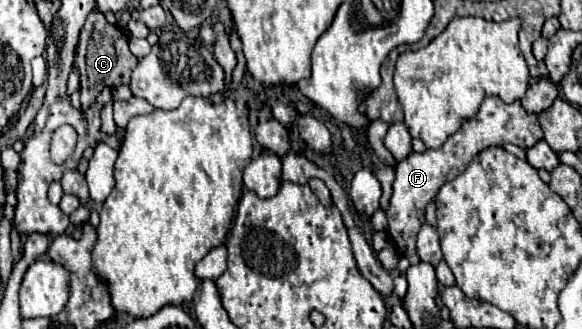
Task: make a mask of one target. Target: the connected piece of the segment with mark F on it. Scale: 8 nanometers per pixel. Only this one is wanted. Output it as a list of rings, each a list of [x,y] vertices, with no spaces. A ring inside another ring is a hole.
[[[487,96],[479,108],[479,112],[463,120],[461,128],[445,140],[445,144],[437,150],[427,148],[425,152],[411,152],[403,162],[397,164],[397,176],[393,182],[393,196],[391,206],[387,210],[389,220],[389,234],[397,246],[397,252],[405,256],[411,264],[419,262],[417,250],[415,250],[415,238],[425,222],[425,208],[429,202],[435,200],[439,188],[453,180],[459,172],[465,172],[469,162],[479,154],[481,150],[489,146],[501,146],[505,142],[511,142],[519,148],[531,148],[543,138],[541,126],[537,122],[537,114],[531,114],[523,108],[521,100],[515,100],[511,104],[505,104],[497,96]]]

